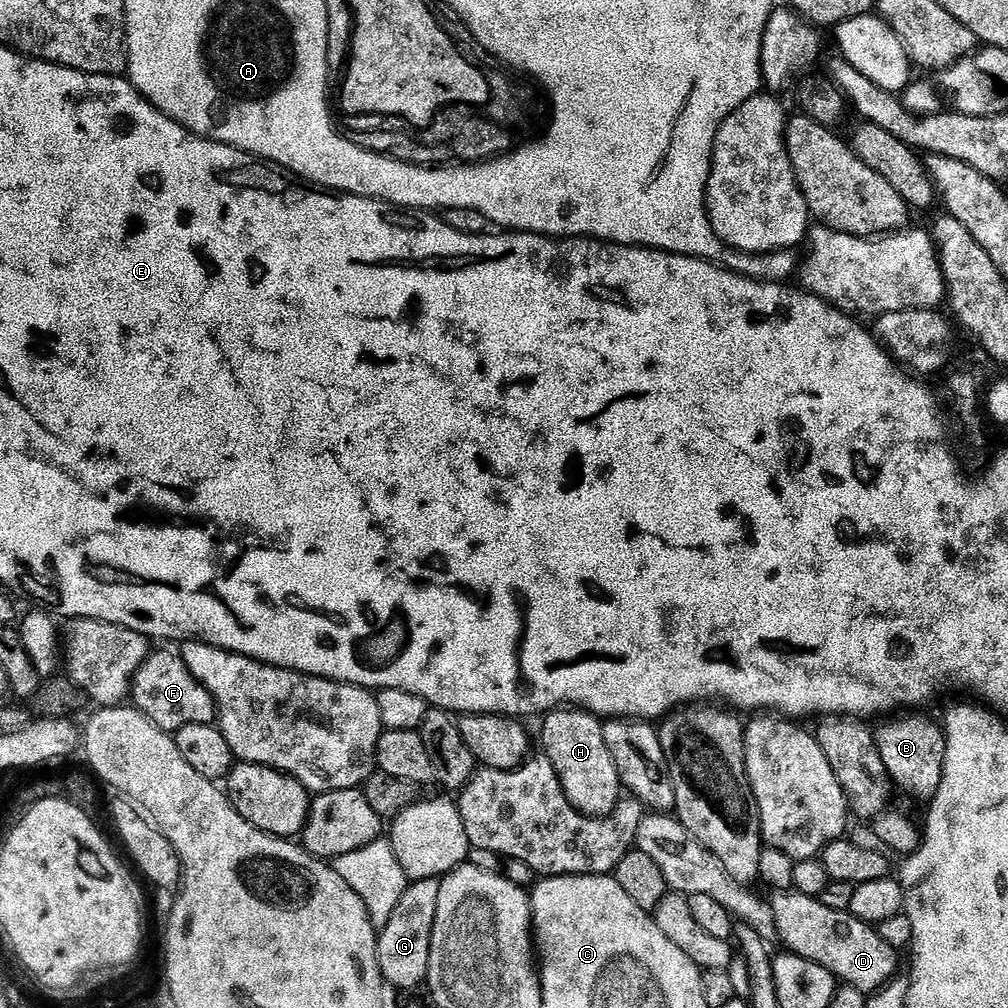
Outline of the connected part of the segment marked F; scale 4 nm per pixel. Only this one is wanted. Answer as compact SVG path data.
M153 651L149 655L148 663L136 673L130 700L149 722L169 734L182 730L182 726L216 724L218 720L214 698L206 690L206 686L202 686L202 682L198 682L198 678L190 674L186 662L175 651Z

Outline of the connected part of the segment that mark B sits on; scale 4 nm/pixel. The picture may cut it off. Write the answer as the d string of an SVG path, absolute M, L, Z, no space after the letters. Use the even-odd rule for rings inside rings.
M898 720L876 728L874 732L878 754L886 765L888 776L893 785L916 800L931 802L935 800L942 786L944 763L946 762L946 742L943 727L930 720Z

